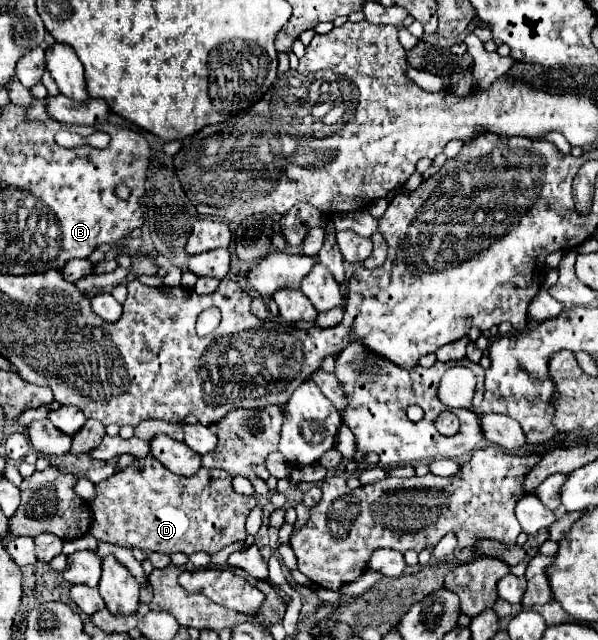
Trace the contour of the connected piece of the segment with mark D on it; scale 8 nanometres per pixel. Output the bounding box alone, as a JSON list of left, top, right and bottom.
[90,456,256,554]

